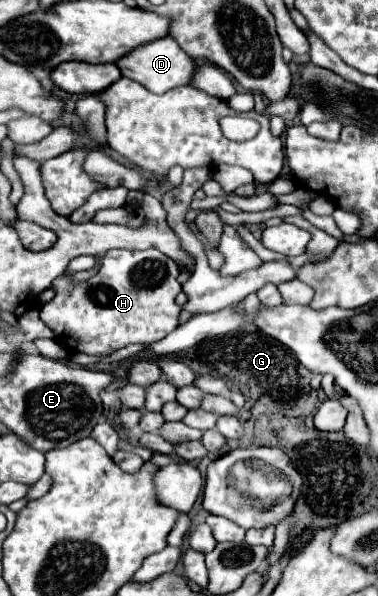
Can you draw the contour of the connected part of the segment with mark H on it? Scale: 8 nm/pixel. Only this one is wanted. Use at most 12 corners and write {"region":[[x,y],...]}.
{"region":[[112,249],[40,319],[86,355],[178,327],[178,263]]}

